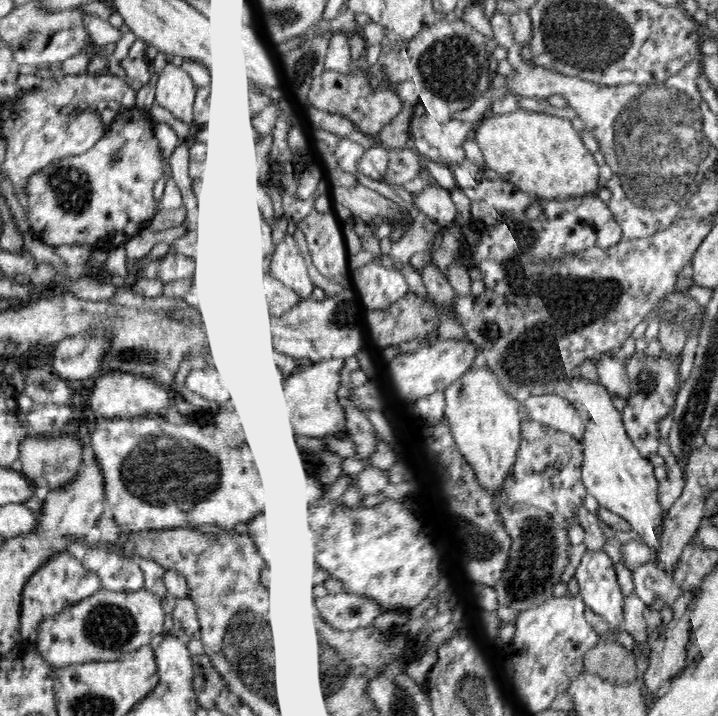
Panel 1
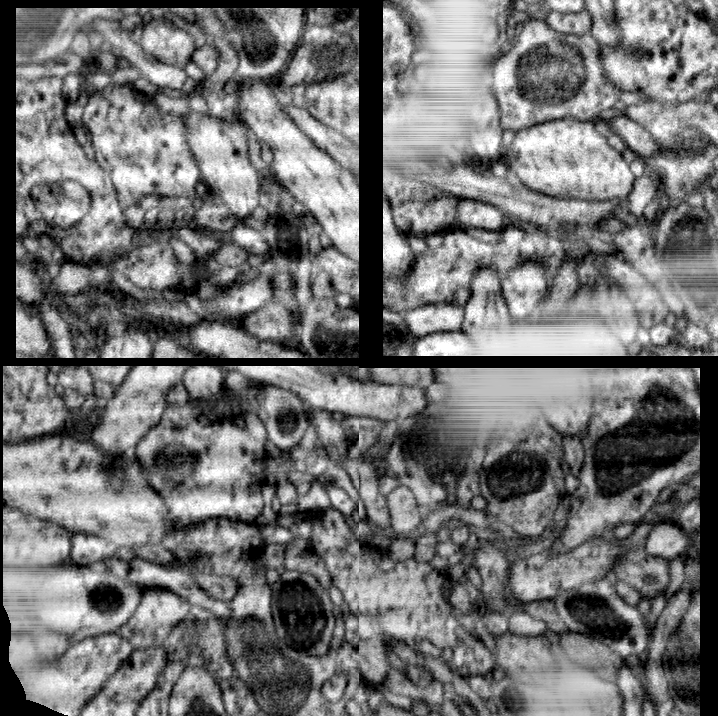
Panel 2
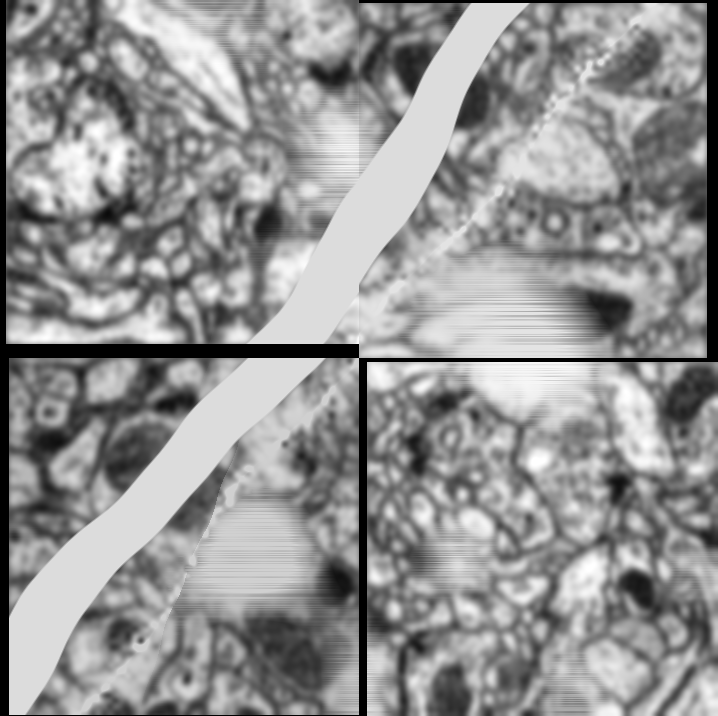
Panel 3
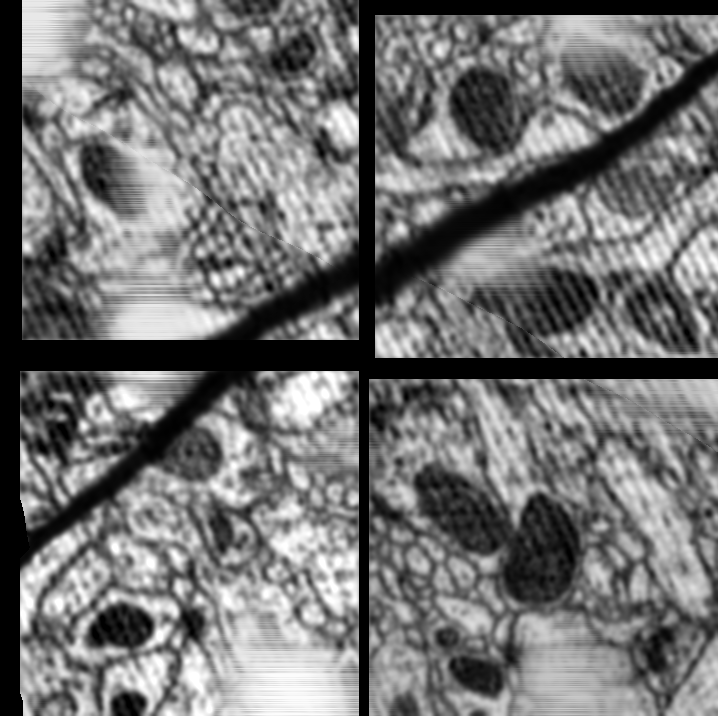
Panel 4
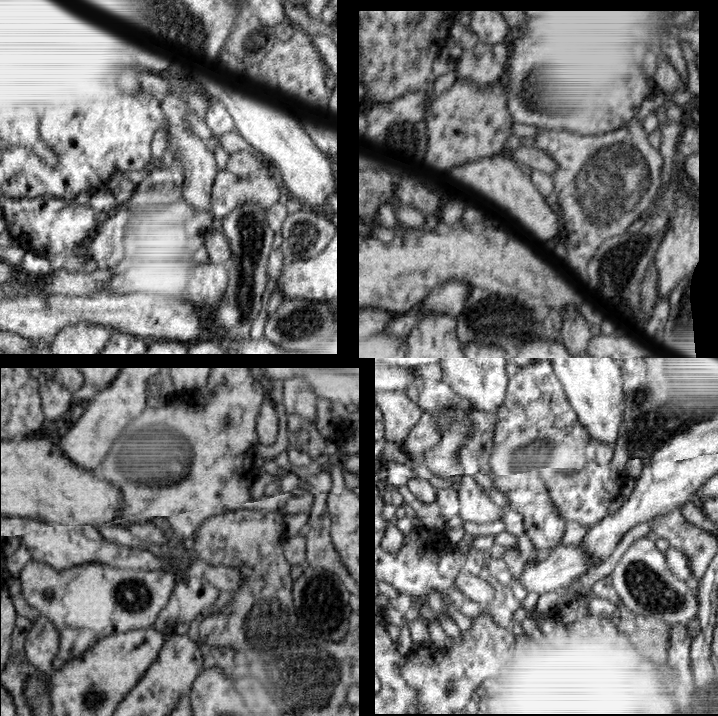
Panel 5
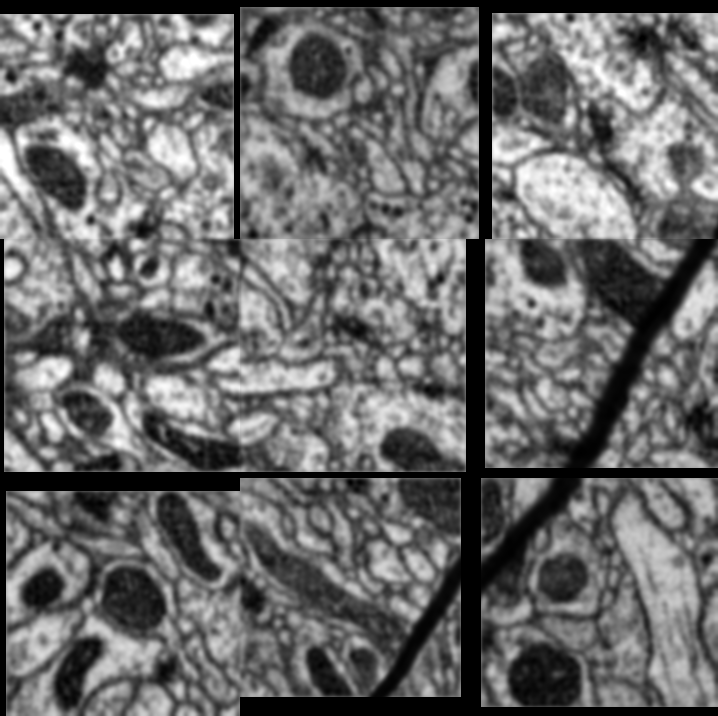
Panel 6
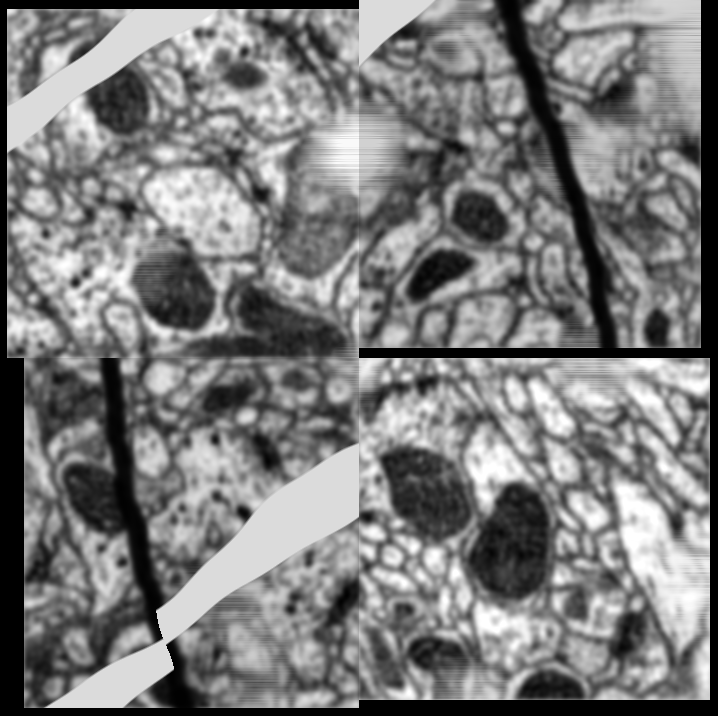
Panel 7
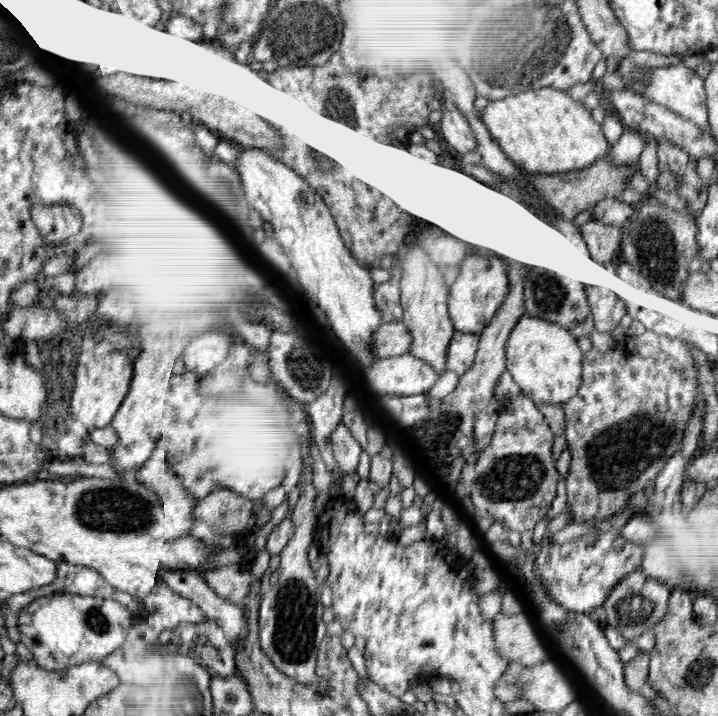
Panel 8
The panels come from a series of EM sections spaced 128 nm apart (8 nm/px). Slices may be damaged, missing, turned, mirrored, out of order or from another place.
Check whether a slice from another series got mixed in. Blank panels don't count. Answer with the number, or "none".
none

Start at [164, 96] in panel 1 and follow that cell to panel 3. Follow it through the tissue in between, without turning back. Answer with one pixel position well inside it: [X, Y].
[127, 58]

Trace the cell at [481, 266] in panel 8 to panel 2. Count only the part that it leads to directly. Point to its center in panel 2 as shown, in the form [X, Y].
[524, 289]

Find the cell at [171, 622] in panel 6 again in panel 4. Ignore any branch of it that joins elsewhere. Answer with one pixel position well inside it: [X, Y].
[138, 567]

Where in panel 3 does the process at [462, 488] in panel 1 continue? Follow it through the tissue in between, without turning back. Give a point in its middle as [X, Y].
[488, 442]

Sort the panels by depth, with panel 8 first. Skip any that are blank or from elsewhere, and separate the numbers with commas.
8, 2, 5, 3, 1, 4, 7, 6

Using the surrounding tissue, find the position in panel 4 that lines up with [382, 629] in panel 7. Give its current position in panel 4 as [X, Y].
[423, 654]

